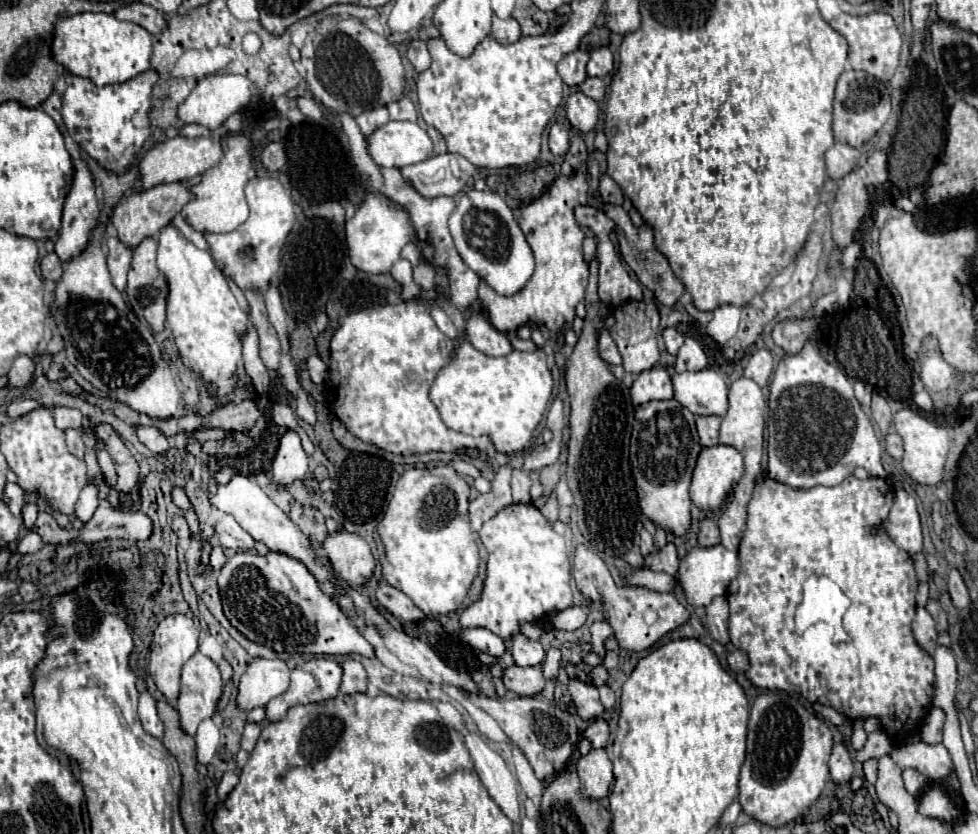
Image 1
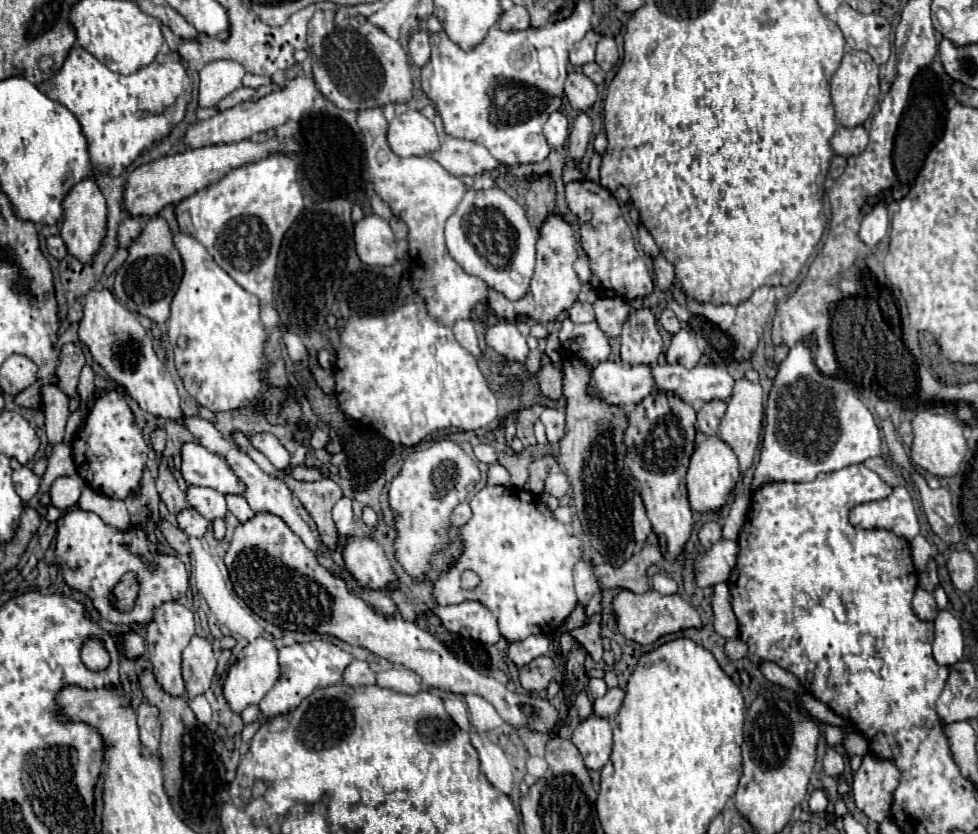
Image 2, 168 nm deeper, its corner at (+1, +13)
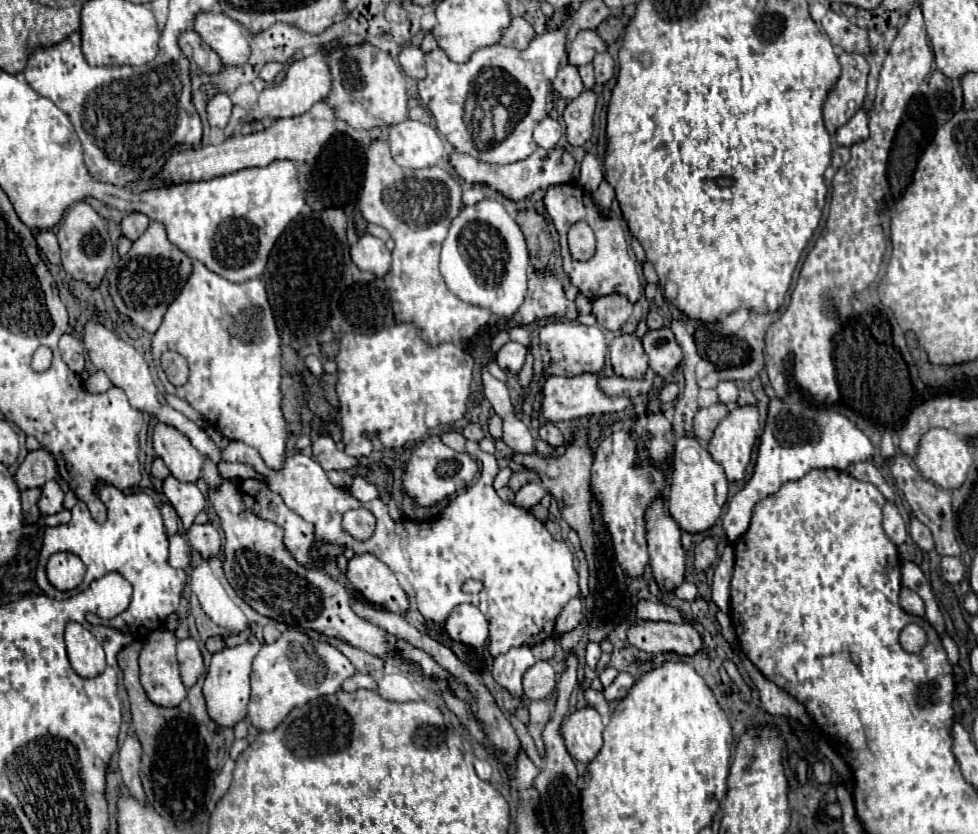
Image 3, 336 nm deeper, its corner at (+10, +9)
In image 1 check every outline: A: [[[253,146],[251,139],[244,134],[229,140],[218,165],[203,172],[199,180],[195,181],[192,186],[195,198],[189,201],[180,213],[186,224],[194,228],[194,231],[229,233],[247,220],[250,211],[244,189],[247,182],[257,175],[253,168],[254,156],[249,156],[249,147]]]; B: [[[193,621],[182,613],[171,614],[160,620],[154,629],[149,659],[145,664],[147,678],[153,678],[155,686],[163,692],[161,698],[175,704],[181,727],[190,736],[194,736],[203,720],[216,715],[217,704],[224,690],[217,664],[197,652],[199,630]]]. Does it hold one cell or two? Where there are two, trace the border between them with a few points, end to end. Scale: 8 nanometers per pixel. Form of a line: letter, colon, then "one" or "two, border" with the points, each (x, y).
A: one
B: two, border (196, 651), (181, 668), (178, 697), (173, 702)

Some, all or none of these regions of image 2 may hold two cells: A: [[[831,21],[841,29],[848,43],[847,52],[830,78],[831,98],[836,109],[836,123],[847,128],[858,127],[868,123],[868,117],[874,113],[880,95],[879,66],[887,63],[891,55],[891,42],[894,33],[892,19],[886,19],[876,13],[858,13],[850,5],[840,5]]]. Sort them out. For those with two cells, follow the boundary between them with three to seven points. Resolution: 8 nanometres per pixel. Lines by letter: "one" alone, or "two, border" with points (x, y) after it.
A: two, border (849, 50), (864, 51), (879, 65)

